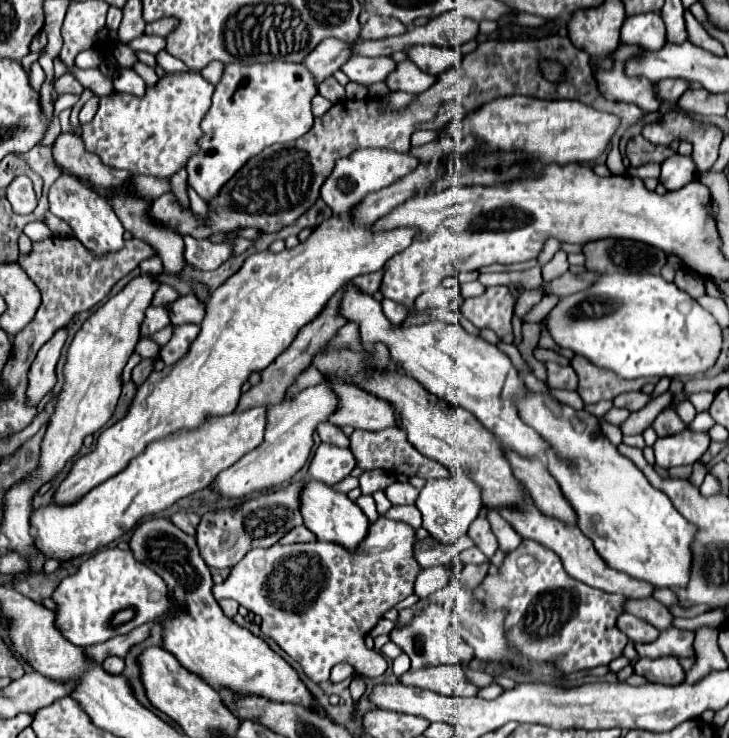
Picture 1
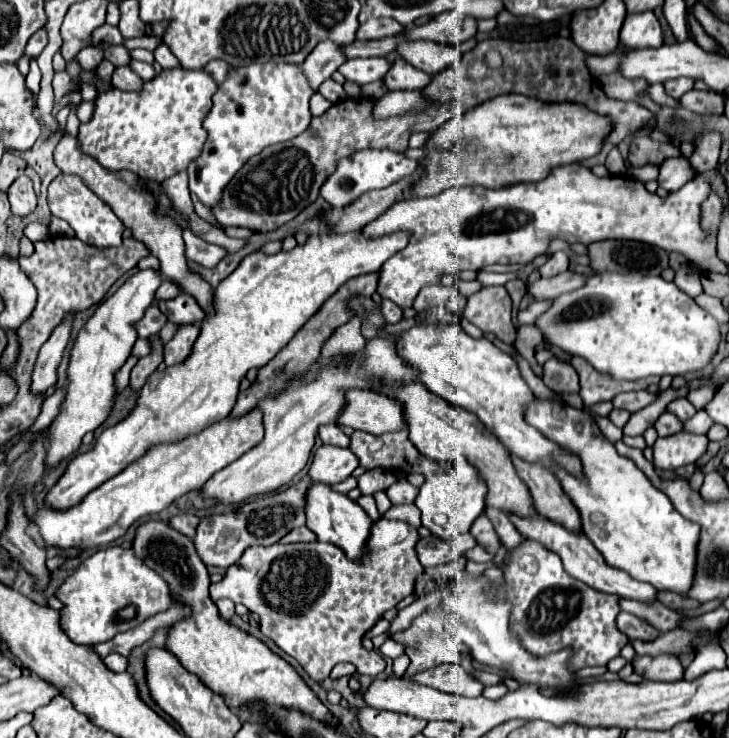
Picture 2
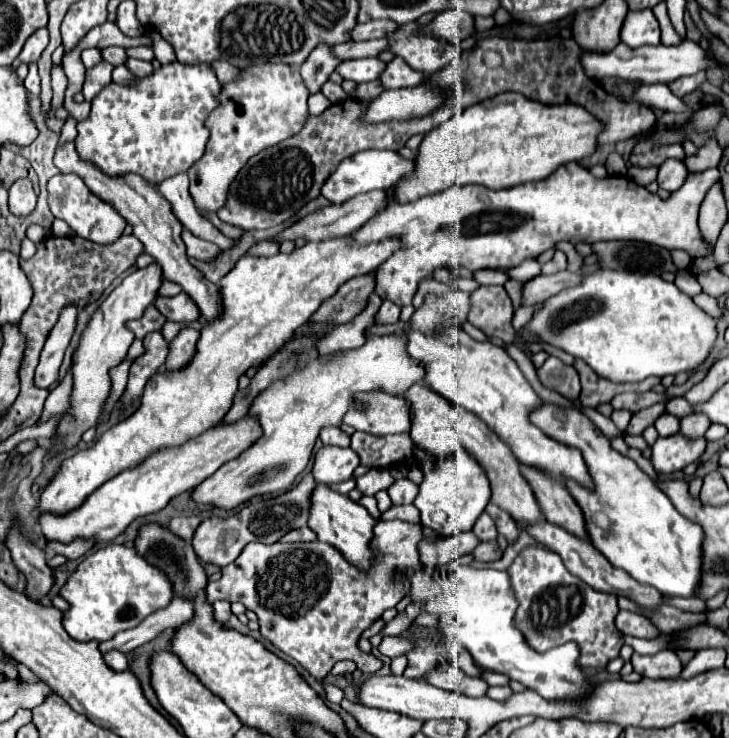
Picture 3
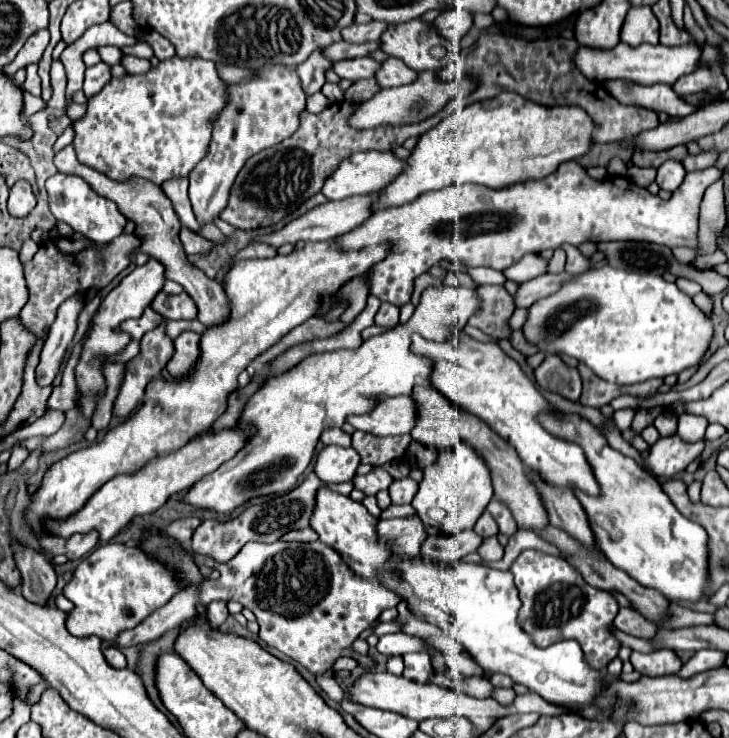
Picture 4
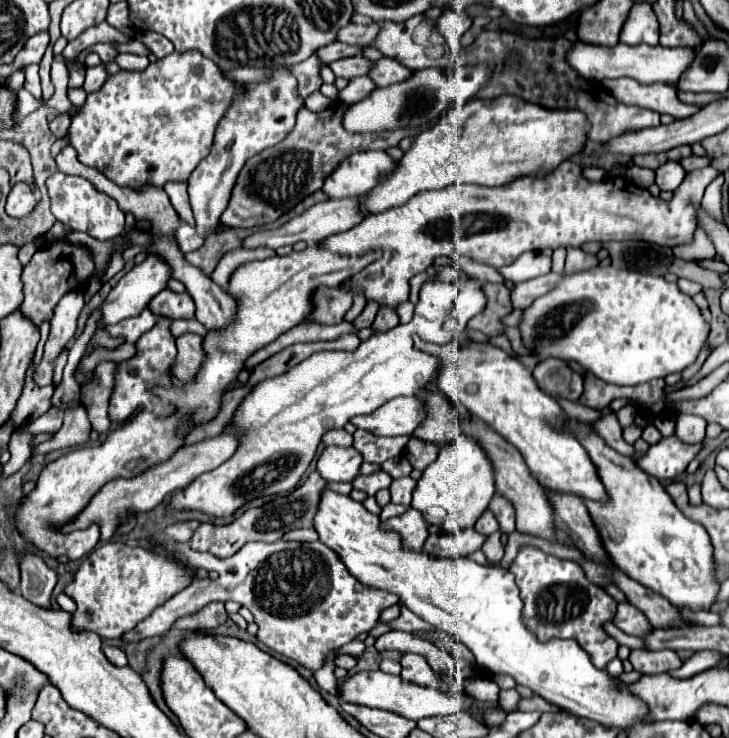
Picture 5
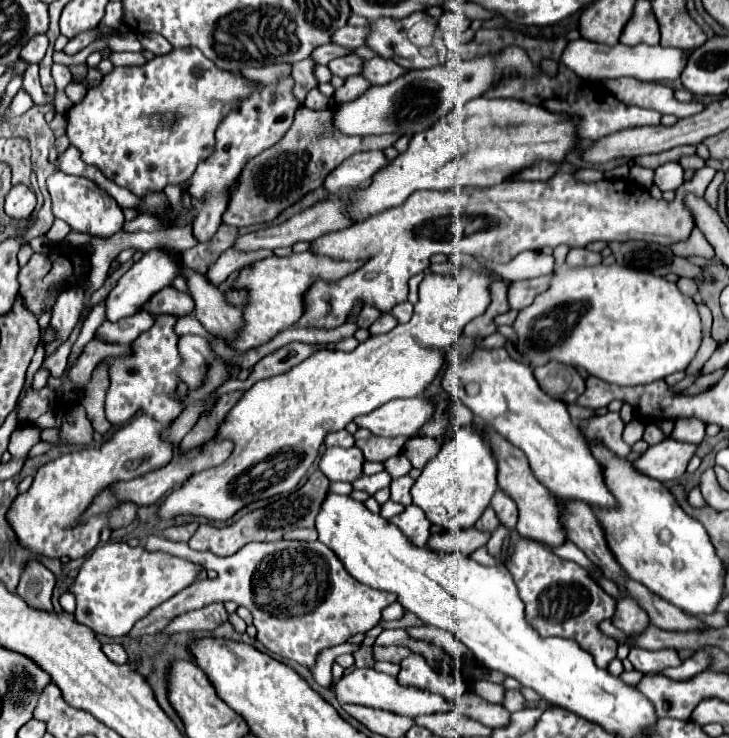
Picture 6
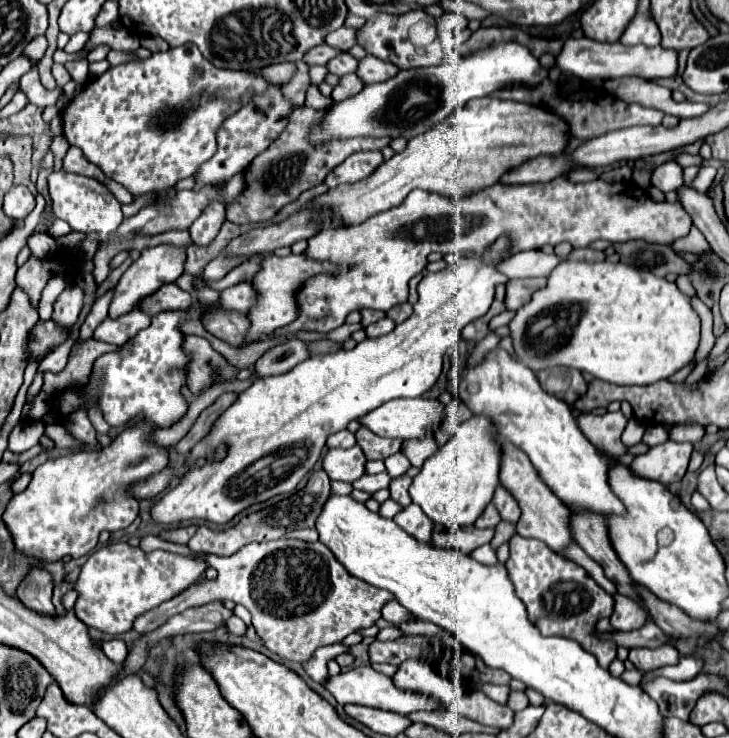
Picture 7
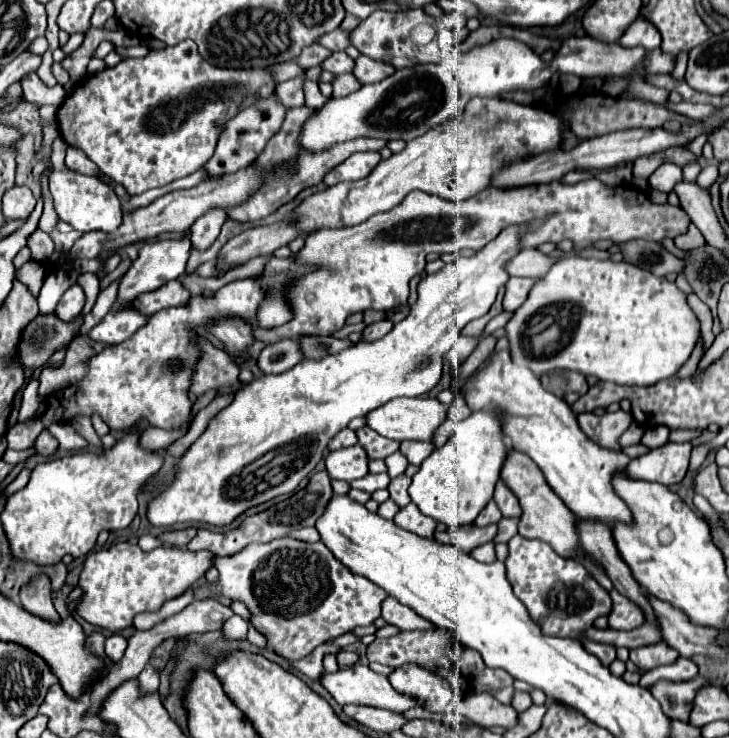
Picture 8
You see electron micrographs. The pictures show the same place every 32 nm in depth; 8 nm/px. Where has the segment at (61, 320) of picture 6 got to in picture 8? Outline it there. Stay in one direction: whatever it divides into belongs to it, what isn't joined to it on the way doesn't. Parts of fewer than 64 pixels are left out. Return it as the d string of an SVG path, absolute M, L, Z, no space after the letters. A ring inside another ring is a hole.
M72 284L60 298L60 302L56 304L56 316L60 316L60 320L64 322L72 322L84 306L84 290L78 284Z

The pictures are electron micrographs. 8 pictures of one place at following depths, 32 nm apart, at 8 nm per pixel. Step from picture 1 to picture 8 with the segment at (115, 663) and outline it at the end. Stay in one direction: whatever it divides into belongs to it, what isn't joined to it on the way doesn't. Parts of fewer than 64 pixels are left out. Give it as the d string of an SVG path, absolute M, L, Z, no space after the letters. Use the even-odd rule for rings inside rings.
M120 634L106 638L104 652L106 652L106 656L108 656L112 662L122 660L122 656L124 656L124 652L126 652L126 640L124 640Z

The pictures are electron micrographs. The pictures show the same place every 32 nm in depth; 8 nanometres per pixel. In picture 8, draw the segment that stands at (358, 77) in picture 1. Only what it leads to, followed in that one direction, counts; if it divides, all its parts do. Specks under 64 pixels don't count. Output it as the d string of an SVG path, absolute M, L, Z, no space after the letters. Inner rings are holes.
M334 52L322 64L322 68L328 70L328 72L332 72L332 74L344 74L344 72L352 72L352 64L354 64L354 60L346 52Z

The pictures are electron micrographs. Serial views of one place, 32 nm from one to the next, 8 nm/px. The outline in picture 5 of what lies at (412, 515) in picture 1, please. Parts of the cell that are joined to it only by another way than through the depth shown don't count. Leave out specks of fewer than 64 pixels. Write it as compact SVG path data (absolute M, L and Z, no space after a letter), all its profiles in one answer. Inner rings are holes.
M388 504L388 506L384 506L382 508L382 514L380 514L380 518L382 520L388 520L388 518L392 518L392 516L402 516L404 512L408 512L408 506L400 506L400 504Z

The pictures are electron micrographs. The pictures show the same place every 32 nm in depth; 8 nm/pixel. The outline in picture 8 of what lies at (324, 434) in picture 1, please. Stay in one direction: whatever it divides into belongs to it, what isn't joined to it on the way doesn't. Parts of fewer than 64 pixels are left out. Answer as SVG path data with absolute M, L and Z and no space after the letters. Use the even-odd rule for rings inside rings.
M344 428L340 434L336 434L336 436L330 440L328 448L330 448L330 450L348 448L348 446L354 446L356 442L358 442L358 440L356 440L356 432L352 432L350 428Z

